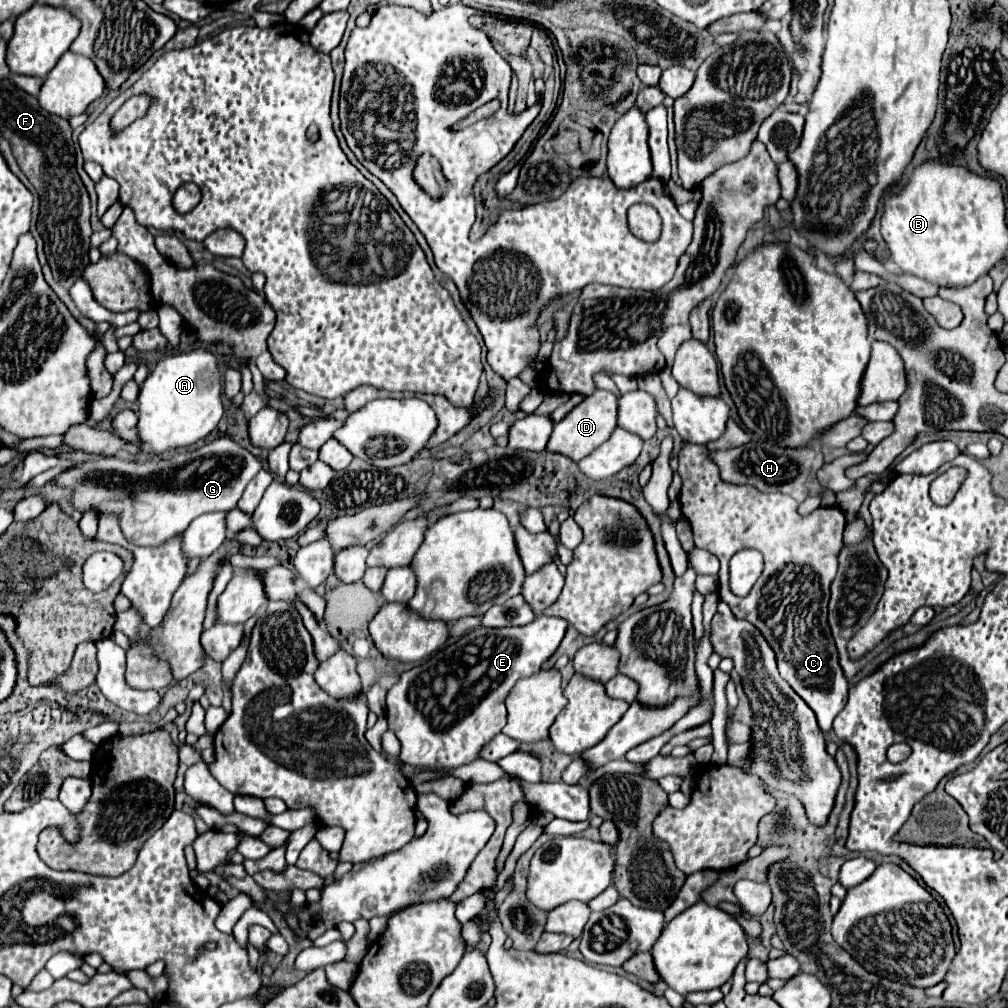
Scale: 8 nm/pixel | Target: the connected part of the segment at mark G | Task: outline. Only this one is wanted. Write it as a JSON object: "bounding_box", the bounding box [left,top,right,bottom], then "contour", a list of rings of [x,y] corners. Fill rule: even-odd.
{"bounding_box":[58,438,262,546],"contour":[[[218,438],[202,448],[196,448],[188,454],[180,452],[172,458],[152,458],[152,460],[120,460],[120,458],[100,458],[94,462],[82,462],[72,470],[66,470],[58,476],[58,484],[72,490],[74,506],[84,512],[94,508],[98,512],[118,512],[120,528],[126,538],[140,546],[158,546],[174,534],[186,530],[194,518],[214,510],[234,510],[248,482],[262,470],[262,462],[242,448],[232,438]]]}

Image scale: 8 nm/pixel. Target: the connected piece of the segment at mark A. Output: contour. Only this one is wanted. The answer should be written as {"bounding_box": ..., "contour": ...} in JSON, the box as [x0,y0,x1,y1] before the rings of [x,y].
{"bounding_box":[138,348,222,456],"contour":[[[196,348],[160,358],[140,386],[138,434],[142,444],[150,446],[150,456],[206,438],[218,426],[222,414],[222,376],[216,356],[208,350]]]}

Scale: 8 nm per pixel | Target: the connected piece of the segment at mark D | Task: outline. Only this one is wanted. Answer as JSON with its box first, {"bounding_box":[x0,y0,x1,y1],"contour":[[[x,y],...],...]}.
{"bounding_box":[548,390,618,462],"contour":[[[596,390],[592,396],[584,398],[562,422],[554,424],[554,432],[548,442],[548,450],[566,454],[574,462],[580,462],[584,456],[592,454],[604,440],[610,438],[614,428],[618,426],[618,396],[608,390]]]}

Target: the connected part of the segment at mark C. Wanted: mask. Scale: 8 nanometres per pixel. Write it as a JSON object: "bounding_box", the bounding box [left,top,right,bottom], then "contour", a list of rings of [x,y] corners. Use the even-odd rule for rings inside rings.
{"bounding_box":[678,444,848,734],"contour":[[[684,444],[684,448],[678,454],[678,474],[682,478],[682,490],[680,490],[682,514],[692,526],[694,544],[696,548],[712,552],[720,560],[720,572],[718,572],[720,600],[730,606],[736,618],[752,622],[762,632],[762,636],[776,654],[780,676],[814,710],[822,732],[828,734],[834,718],[844,708],[848,698],[848,680],[844,678],[842,668],[838,664],[838,652],[830,634],[830,626],[826,622],[830,584],[838,570],[838,554],[842,548],[842,532],[846,526],[844,514],[836,506],[832,506],[832,508],[816,508],[812,514],[800,516],[796,512],[794,498],[786,494],[762,494],[750,486],[726,484],[720,480],[718,466],[708,458],[706,446]],[[744,548],[754,548],[764,554],[764,572],[754,584],[752,592],[746,598],[738,598],[728,588],[728,562],[738,550]]]}

